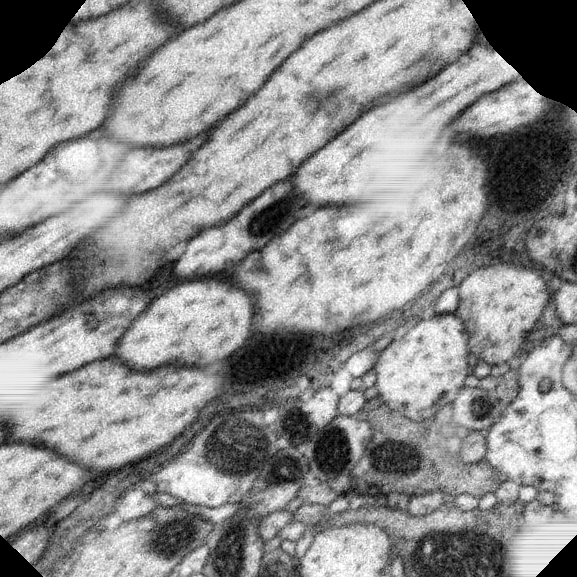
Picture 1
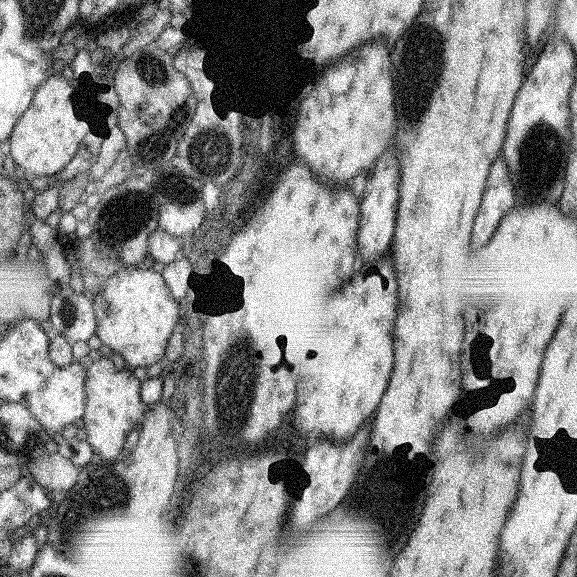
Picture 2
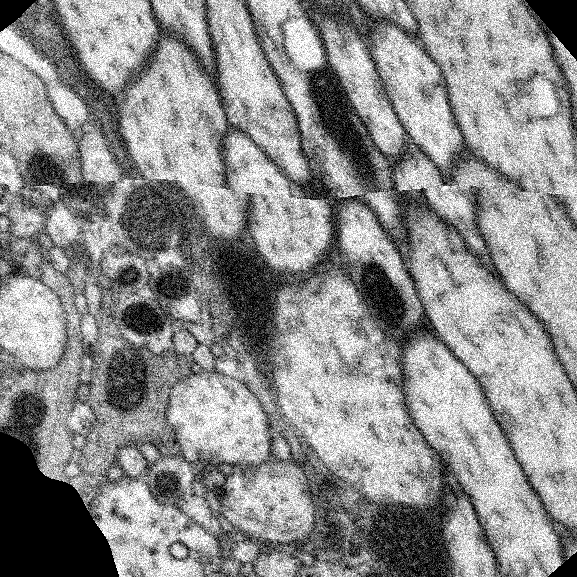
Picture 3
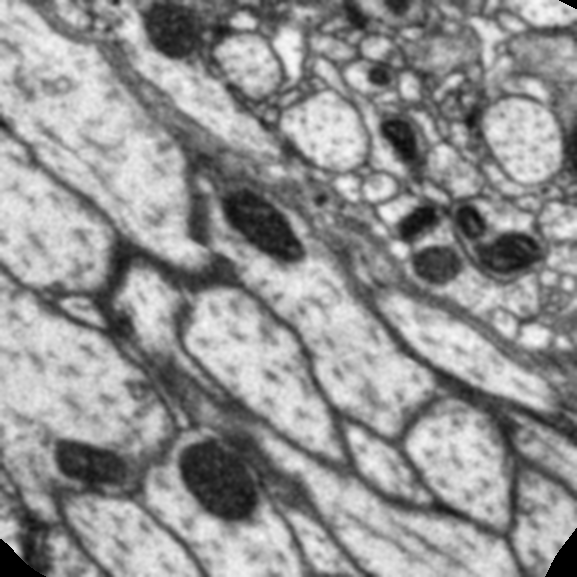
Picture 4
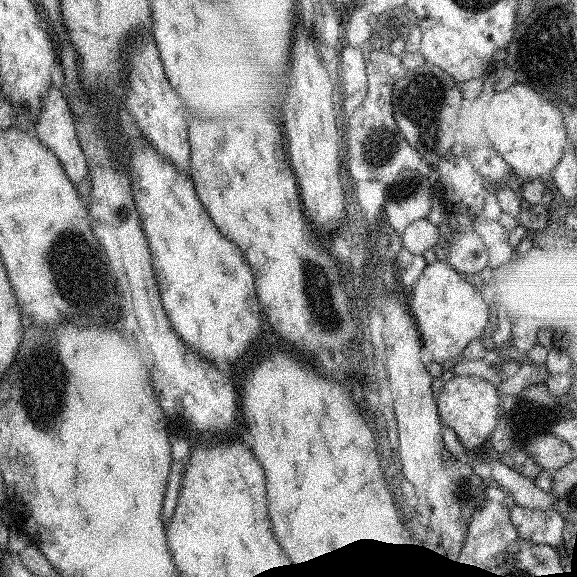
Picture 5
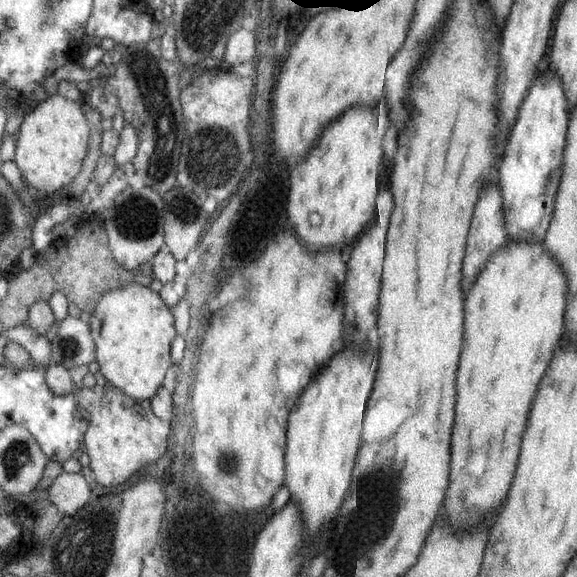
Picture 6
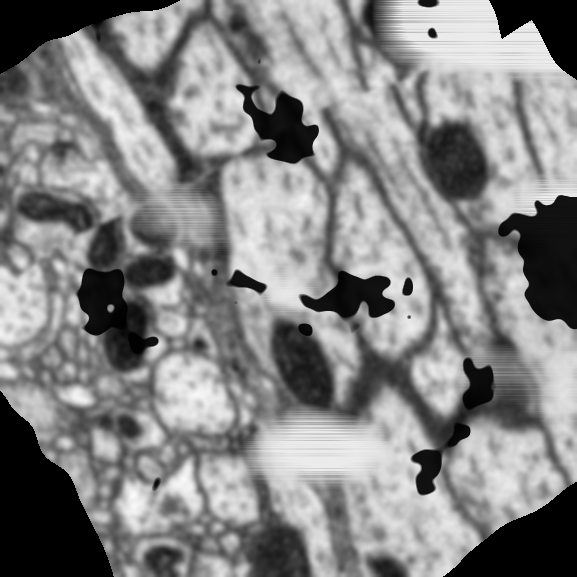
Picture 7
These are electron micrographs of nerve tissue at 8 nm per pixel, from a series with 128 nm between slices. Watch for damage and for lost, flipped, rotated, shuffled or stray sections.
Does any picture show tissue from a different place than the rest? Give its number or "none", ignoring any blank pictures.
none

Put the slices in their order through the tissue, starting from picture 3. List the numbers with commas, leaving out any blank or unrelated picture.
3, 1, 6, 2, 7, 4, 5

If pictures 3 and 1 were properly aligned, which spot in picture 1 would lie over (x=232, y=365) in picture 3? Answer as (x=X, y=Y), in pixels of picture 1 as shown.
(x=371, y=352)

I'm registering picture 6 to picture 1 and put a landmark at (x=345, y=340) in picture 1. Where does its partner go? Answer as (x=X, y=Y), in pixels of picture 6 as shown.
(x=211, y=307)

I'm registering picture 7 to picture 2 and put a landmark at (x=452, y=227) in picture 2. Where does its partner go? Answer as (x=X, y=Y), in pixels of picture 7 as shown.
(x=394, y=135)

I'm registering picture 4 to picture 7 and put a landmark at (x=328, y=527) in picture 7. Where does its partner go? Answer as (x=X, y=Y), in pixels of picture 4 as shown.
(x=142, y=75)

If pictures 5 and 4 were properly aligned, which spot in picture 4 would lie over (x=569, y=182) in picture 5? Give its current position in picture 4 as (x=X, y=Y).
(x=498, y=77)

